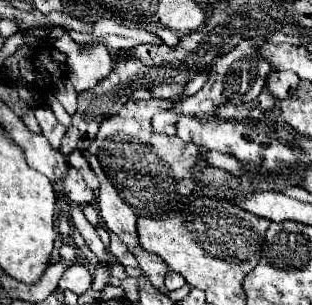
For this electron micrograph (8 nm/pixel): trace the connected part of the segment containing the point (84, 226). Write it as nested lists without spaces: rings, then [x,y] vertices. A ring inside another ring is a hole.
[[[69,207],[69,221],[83,235],[87,247],[99,257],[99,261],[101,263],[107,263],[107,259],[111,257],[111,253],[105,249],[105,245],[101,243],[95,227],[85,219],[85,215],[83,215],[83,211],[79,207]]]

